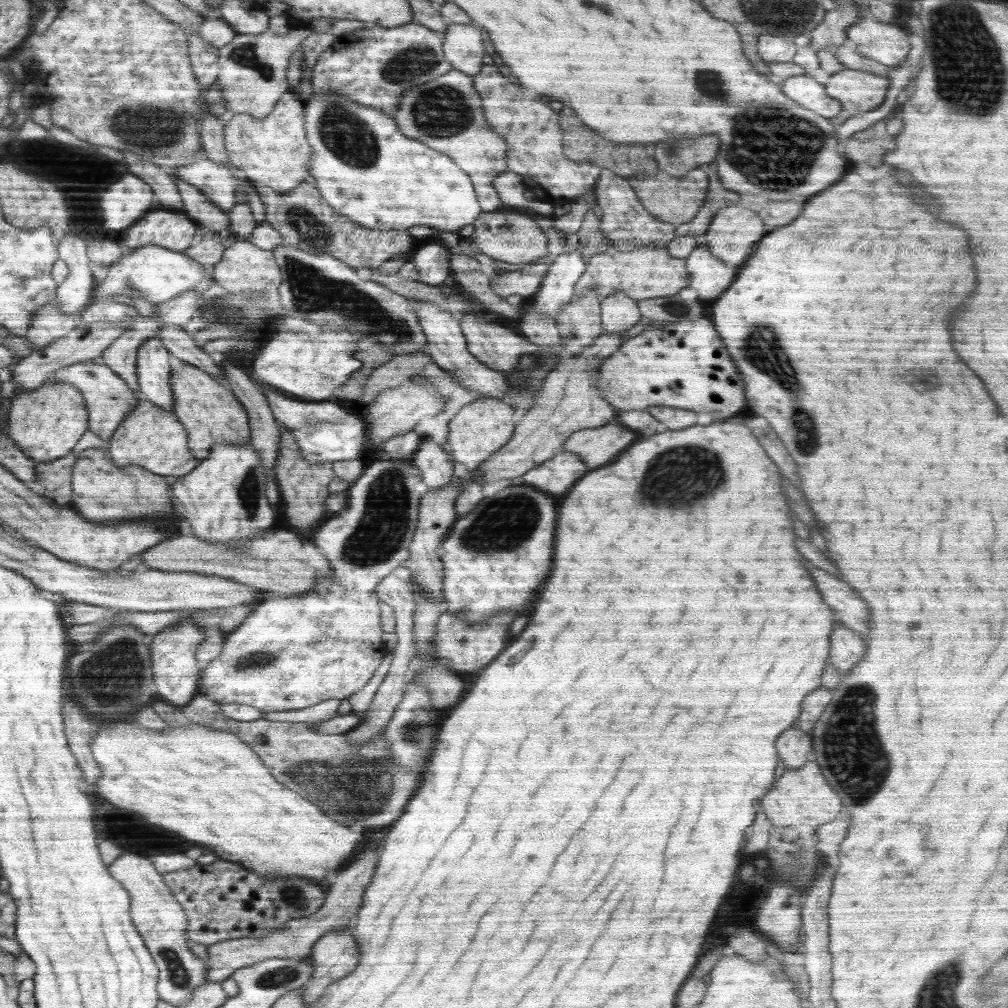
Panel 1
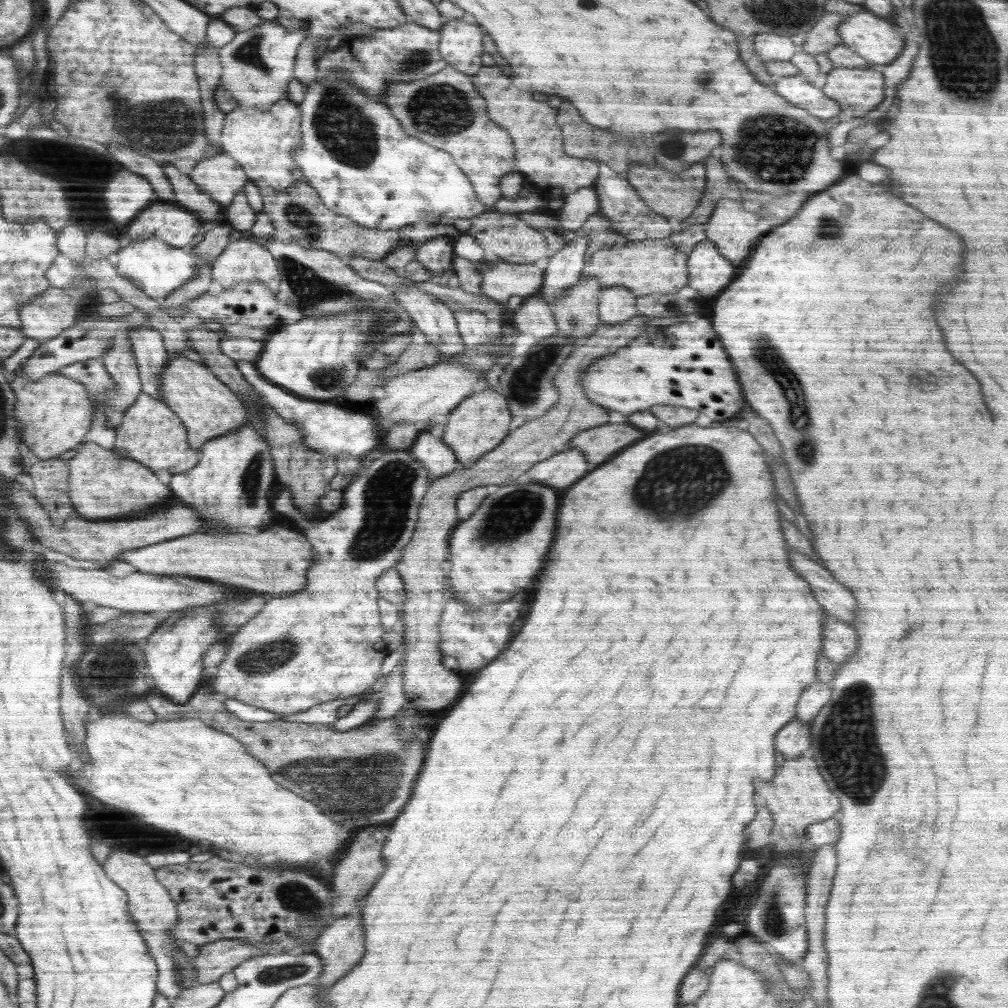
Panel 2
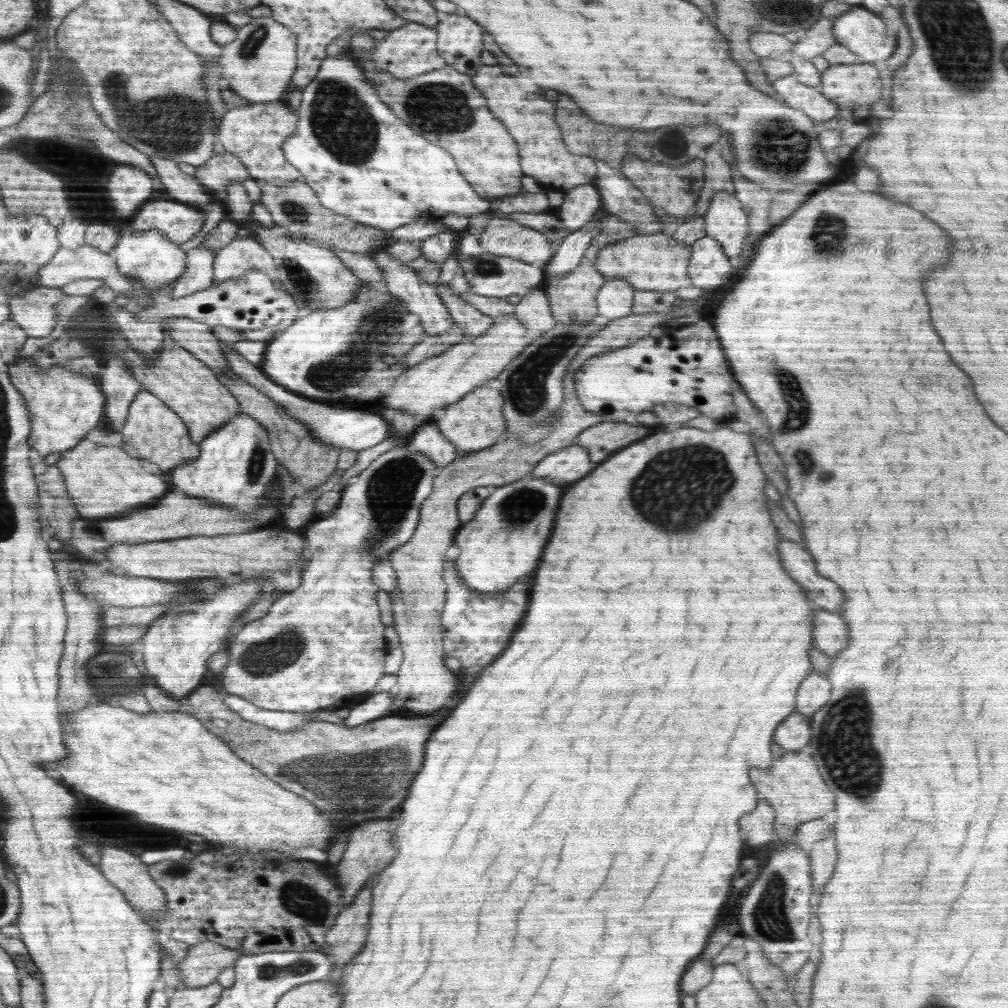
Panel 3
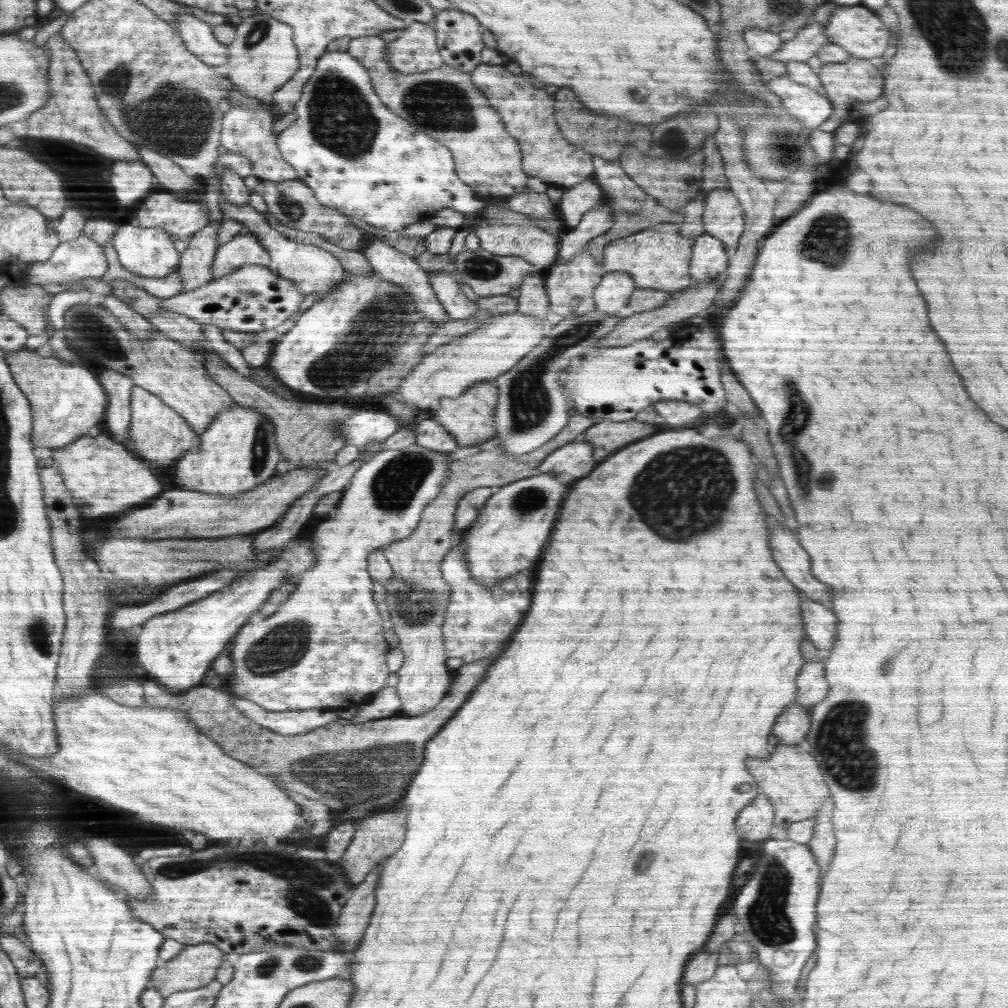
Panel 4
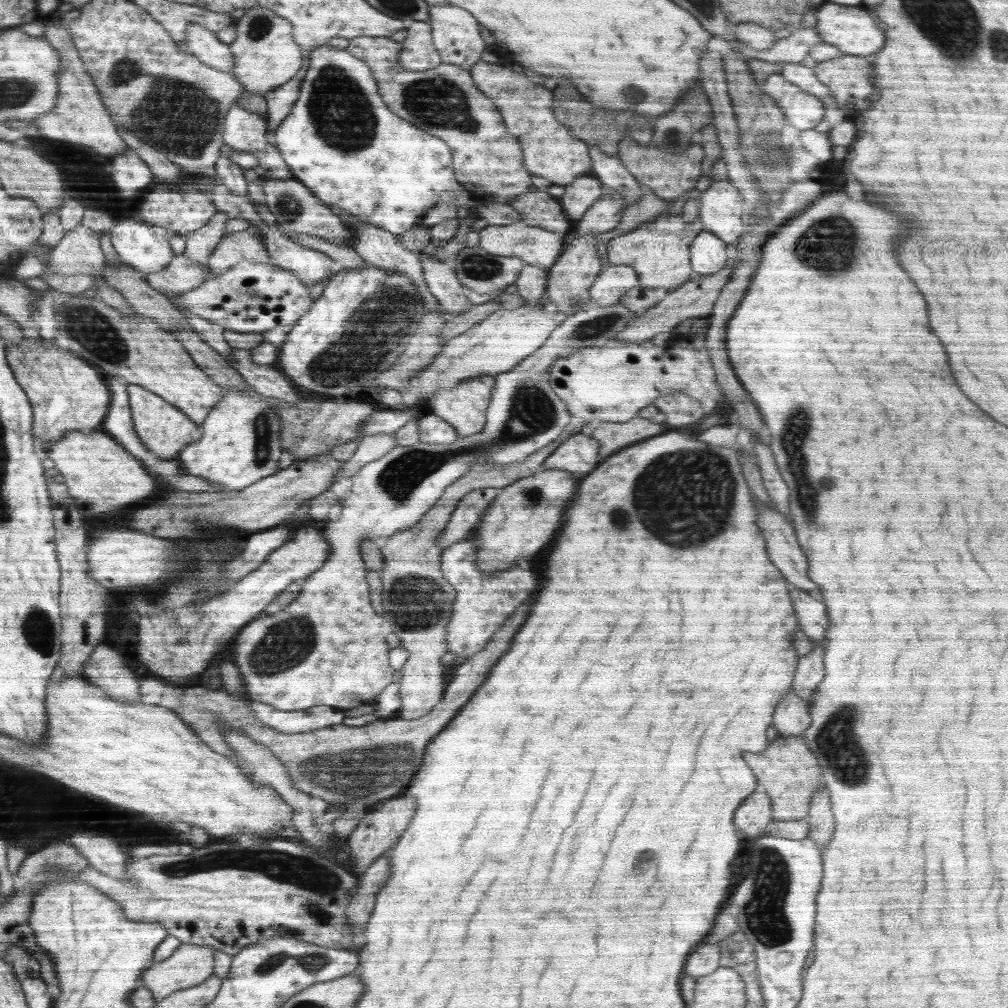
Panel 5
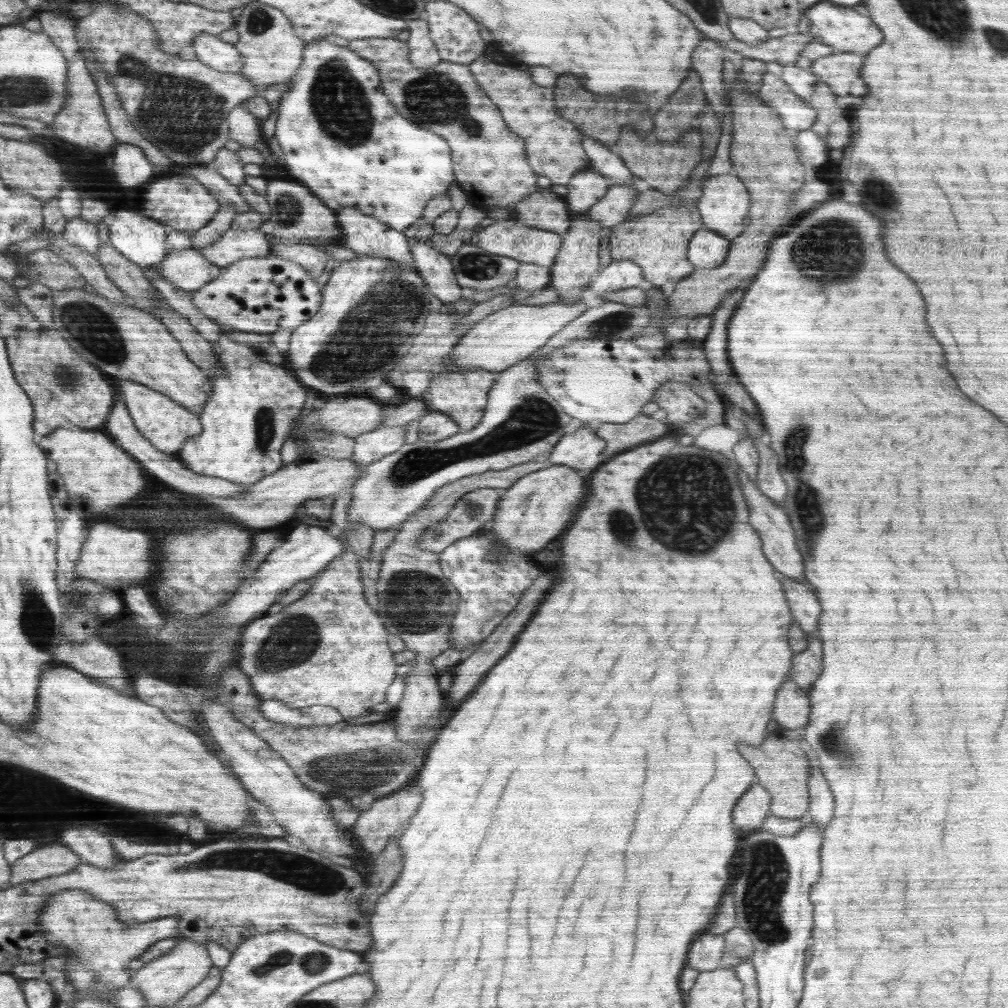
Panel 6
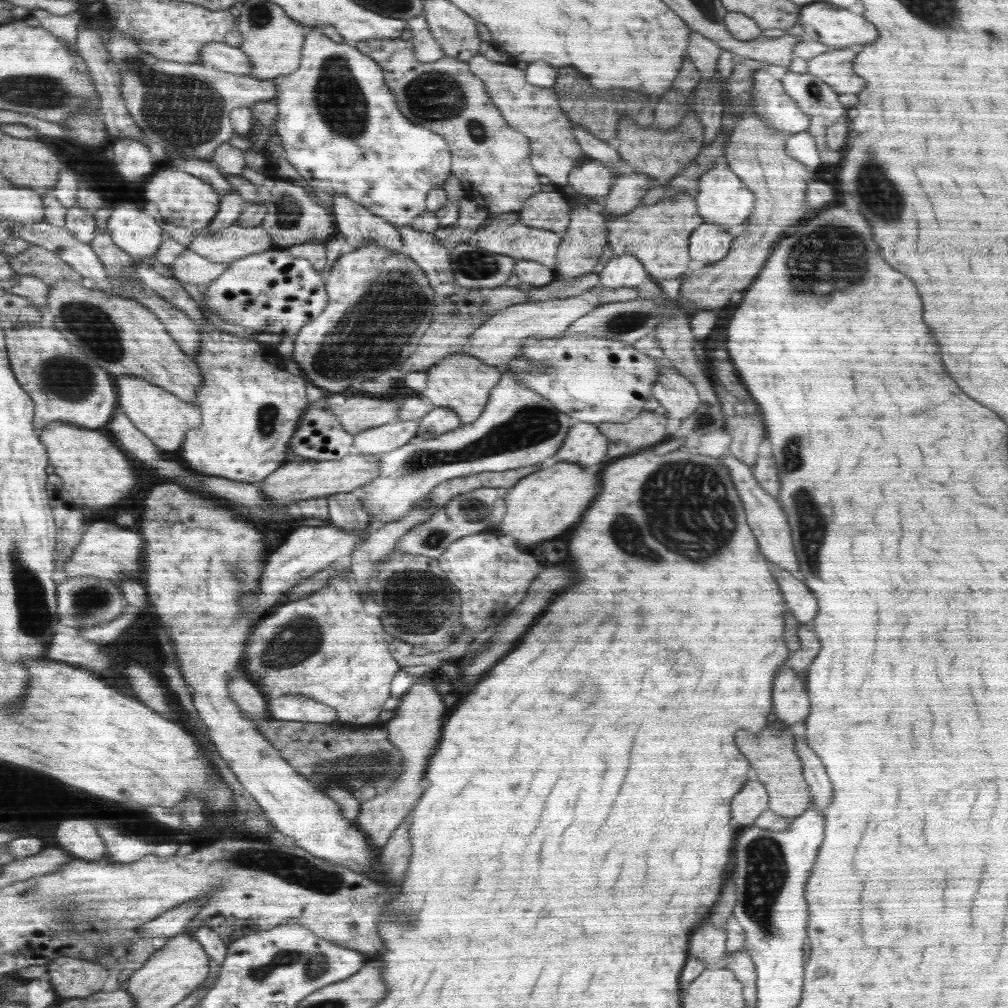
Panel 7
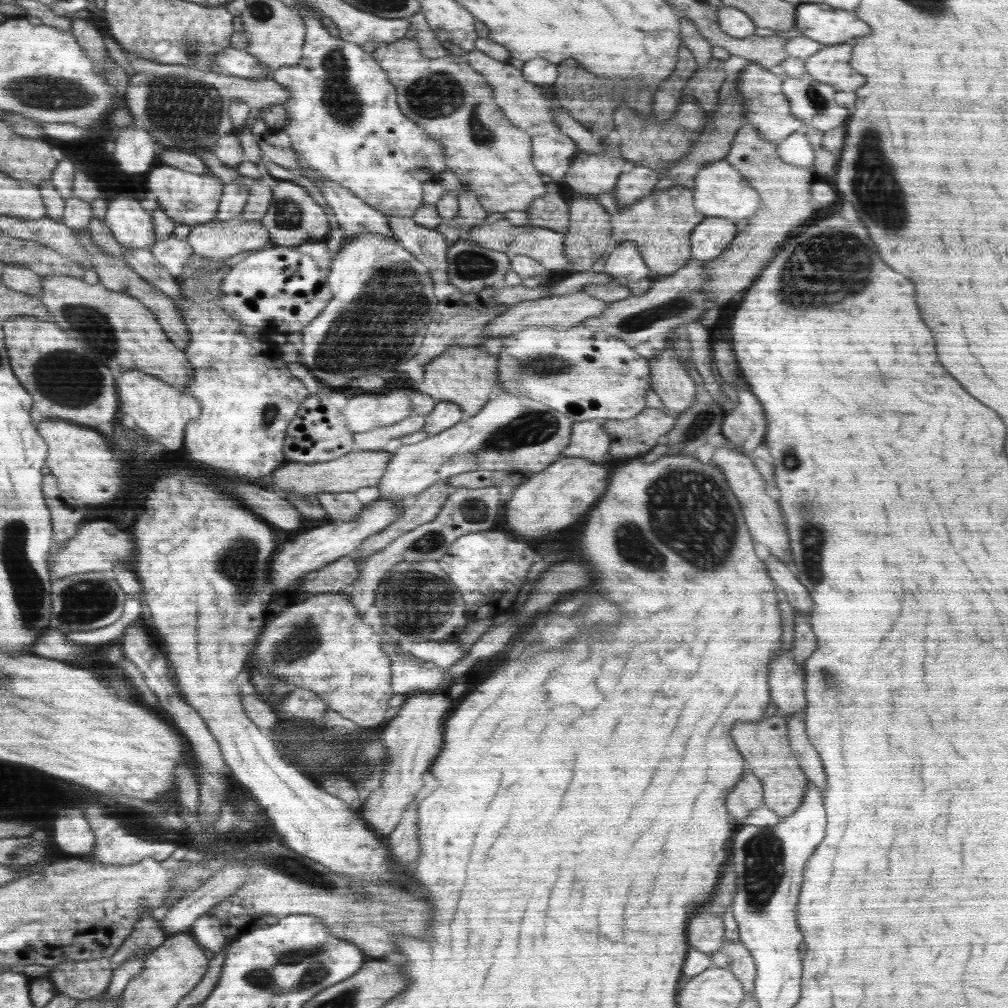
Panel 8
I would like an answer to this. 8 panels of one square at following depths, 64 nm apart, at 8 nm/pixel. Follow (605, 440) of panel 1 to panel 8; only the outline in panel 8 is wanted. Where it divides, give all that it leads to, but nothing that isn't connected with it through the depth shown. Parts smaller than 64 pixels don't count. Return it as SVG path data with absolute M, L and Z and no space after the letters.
M644 408L630 419L602 421L611 444L606 459L643 456L656 446L660 436L668 434L676 423L676 412Z

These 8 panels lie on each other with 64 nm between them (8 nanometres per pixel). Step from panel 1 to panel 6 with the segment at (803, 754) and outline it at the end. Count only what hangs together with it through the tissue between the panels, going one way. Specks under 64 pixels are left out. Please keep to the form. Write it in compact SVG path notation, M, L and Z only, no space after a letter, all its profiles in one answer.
M788 680L776 696L774 704L774 720L778 722L777 726L792 731L804 728L808 724L810 711L807 692L800 690L796 682Z

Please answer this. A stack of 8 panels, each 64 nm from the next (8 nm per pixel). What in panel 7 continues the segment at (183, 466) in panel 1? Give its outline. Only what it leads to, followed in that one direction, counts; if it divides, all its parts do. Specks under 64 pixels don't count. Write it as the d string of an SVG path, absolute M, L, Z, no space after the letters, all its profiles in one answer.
M140 376L119 377L120 407L134 423L162 451L179 450L190 428L200 428L201 412L198 404L180 401L178 397Z

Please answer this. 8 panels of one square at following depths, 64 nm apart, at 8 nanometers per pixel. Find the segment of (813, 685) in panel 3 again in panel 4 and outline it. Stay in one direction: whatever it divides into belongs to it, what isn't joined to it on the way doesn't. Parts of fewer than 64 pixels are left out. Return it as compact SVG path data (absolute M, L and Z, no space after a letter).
M806 664L796 680L795 702L809 712L828 694L828 681L824 680L824 664Z

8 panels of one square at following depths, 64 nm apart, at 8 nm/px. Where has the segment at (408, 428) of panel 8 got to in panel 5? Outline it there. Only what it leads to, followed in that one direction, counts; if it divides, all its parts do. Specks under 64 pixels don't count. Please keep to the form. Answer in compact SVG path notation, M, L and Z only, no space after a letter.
M392 432L392 434L374 434L374 436L368 435L364 436L362 440L358 440L354 456L342 463L342 469L334 475L330 487L344 480L344 478L351 477L365 464L378 460L378 458L394 449L396 447L394 446L394 437L396 437L396 432Z

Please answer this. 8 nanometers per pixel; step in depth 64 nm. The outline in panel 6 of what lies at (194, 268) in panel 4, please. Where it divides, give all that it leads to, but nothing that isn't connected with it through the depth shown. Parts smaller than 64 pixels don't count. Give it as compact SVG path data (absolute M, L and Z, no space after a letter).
M219 206L218 212L204 225L192 233L190 237L190 249L200 253L202 248L214 244L224 232L231 228L232 219L236 216L236 212L230 206Z

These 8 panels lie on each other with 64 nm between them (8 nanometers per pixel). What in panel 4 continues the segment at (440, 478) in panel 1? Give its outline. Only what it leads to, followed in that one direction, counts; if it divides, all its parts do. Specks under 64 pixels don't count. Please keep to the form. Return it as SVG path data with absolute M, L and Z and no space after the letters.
M435 416L418 421L415 425L416 444L440 454L450 454L457 447L456 440Z

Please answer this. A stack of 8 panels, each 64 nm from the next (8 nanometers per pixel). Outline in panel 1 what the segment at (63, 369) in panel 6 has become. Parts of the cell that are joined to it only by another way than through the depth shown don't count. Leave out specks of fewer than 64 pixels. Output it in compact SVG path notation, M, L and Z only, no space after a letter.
M45 381L31 392L20 393L14 389L10 394L11 412L7 435L16 442L25 456L37 463L52 463L66 456L88 430L84 396L72 384Z

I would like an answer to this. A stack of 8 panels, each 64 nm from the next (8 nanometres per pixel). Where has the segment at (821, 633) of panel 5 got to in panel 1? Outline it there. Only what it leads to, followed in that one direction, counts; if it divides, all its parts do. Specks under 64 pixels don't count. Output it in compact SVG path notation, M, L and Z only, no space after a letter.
M838 626L834 630L830 642L832 642L832 658L830 658L830 662L838 670L842 670L842 674L852 672L852 666L860 662L864 650L866 650L864 640L862 638L858 640L858 634L854 630Z

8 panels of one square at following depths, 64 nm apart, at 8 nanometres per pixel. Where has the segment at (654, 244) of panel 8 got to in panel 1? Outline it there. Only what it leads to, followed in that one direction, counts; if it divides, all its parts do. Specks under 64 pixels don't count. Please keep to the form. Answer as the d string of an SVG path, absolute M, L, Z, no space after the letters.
M644 246L627 252L606 250L598 253L585 264L585 272L574 286L573 298L581 298L588 292L595 293L599 300L606 299L612 294L623 293L636 302L675 296L689 286L690 278L686 273L685 260L672 258L669 254L668 246Z

